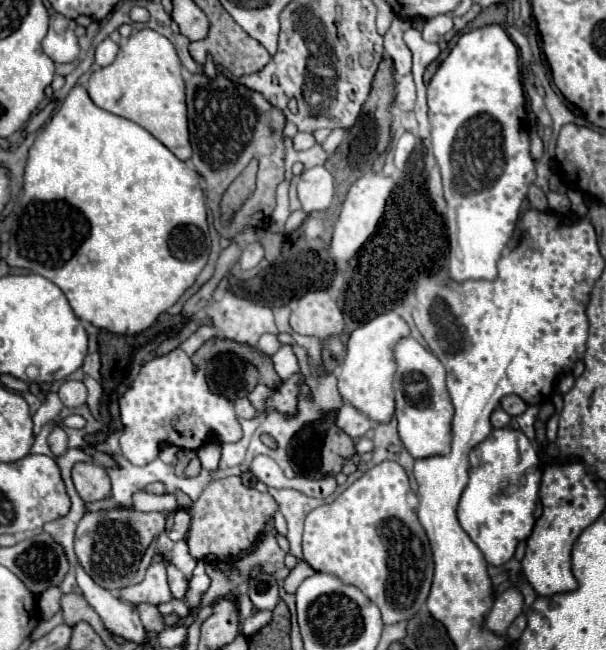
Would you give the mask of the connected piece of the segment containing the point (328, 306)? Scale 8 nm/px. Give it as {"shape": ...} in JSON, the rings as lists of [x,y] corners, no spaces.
{"shape":[[[332,287],[310,291],[298,299],[298,305],[290,315],[290,327],[296,333],[324,341],[344,331],[344,315],[336,301],[330,297],[330,291]]]}

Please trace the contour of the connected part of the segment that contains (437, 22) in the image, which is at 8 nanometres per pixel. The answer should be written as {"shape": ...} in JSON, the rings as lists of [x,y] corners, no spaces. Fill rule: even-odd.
{"shape":[[[438,15],[438,17],[430,19],[430,21],[426,21],[426,25],[424,25],[424,29],[422,29],[422,35],[424,35],[426,41],[438,43],[438,41],[440,41],[448,31],[452,31],[452,29],[454,29],[452,17],[448,17],[448,15]]]}

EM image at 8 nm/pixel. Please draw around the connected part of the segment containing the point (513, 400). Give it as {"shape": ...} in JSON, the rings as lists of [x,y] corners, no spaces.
{"shape":[[[508,395],[508,397],[504,397],[504,399],[500,401],[500,407],[502,407],[504,411],[508,411],[508,415],[518,417],[518,415],[522,415],[522,413],[526,411],[528,405],[526,405],[518,395]]]}

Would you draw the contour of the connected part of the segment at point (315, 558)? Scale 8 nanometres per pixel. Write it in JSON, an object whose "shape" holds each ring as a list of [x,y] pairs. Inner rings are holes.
{"shape":[[[384,461],[368,469],[358,481],[354,481],[348,489],[344,489],[332,503],[320,505],[310,511],[304,523],[304,559],[322,573],[330,573],[344,581],[346,585],[358,587],[372,603],[376,603],[382,611],[382,621],[386,625],[410,619],[424,603],[430,593],[434,563],[428,547],[428,539],[420,521],[416,517],[418,497],[410,489],[408,475],[394,461]],[[412,541],[418,541],[418,553],[412,549]]]}

